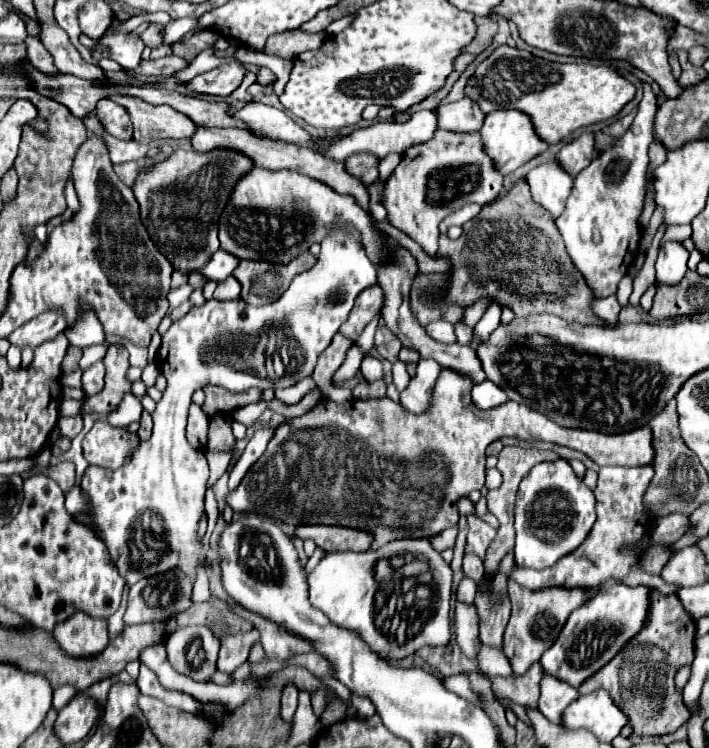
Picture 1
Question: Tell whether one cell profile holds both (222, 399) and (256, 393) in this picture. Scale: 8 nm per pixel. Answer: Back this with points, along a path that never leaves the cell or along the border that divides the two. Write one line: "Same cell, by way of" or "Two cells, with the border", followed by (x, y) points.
Same cell, by way of (243, 398)

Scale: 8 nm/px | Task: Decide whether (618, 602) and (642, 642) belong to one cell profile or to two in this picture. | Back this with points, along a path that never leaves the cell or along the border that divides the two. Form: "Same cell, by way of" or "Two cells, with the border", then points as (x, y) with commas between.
Two cells, with the border (609, 664), (610, 660), (613, 660), (618, 655), (618, 652), (625, 648), (625, 645), (645, 624), (650, 607), (649, 588)

